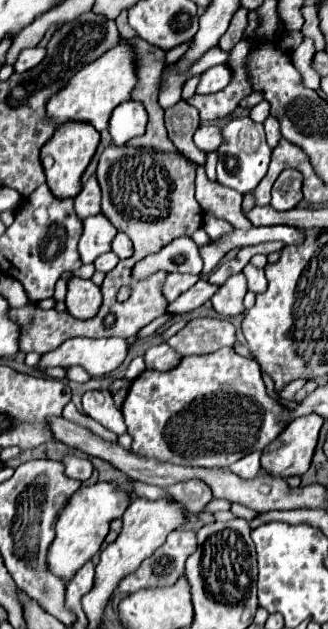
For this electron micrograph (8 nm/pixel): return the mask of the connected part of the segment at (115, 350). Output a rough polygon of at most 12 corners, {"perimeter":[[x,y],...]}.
{"perimeter":[[121,337],[65,341],[39,367],[81,365],[93,377],[127,357]]}

